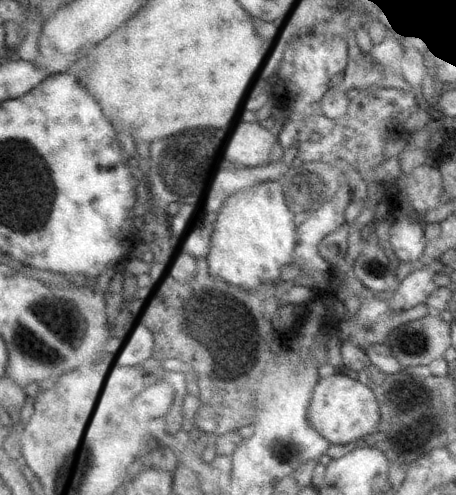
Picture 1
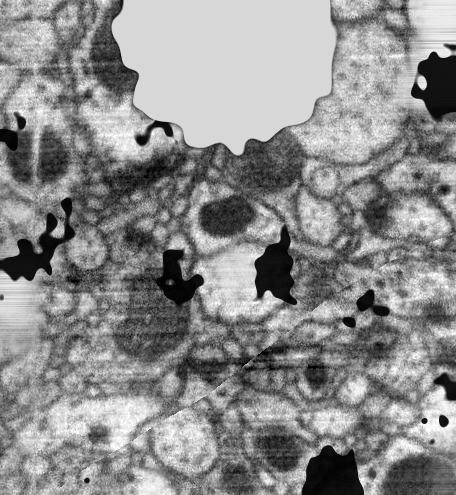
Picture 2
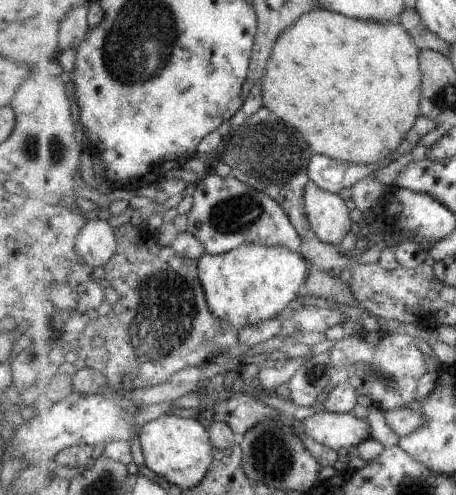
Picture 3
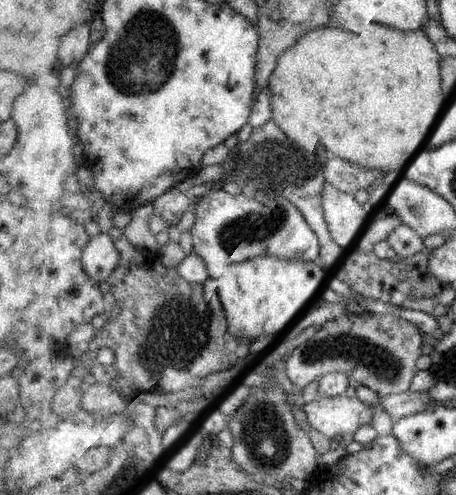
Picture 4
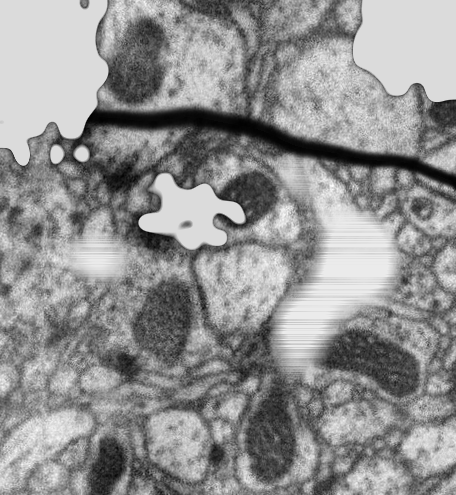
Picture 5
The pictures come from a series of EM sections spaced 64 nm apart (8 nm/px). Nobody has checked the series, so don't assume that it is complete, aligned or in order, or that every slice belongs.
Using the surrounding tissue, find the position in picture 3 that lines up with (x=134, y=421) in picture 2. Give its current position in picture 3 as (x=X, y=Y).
(x=142, y=416)

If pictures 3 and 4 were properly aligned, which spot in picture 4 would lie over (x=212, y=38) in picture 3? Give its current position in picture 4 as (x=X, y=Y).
(x=215, y=52)

